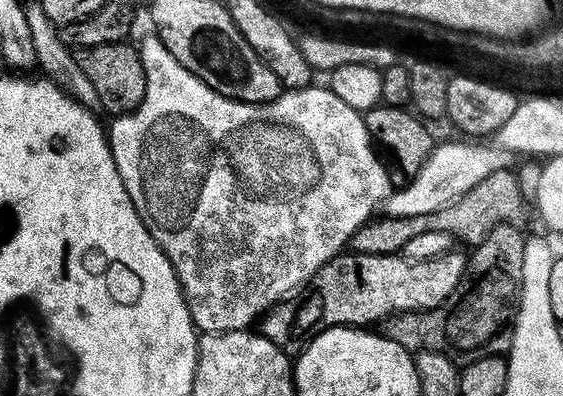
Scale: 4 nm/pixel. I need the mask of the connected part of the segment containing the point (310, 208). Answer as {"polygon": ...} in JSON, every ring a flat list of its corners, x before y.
{"polygon":[[149,34,138,44,138,51,146,70,146,98,142,98,133,112,115,117,111,121,112,128,110,124,106,132,116,169,122,178,122,186,126,186,126,194,130,194,130,202,134,202,134,210,142,218,146,230,160,243,166,258,170,258,180,289,184,292,184,299,188,302,192,322,197,329,204,334,251,329,268,309,295,297,311,281,314,273,326,266,330,258,341,255,352,235,373,219,372,210,379,209,390,193,388,172,384,169,383,162,376,157,377,149,366,130,363,115,346,106,346,102,342,102,342,98,338,98,338,94,334,94,327,86,284,90,276,100,268,104,243,104,218,94,213,88,206,86,206,82,190,74,190,70,186,70,186,66,182,66,182,62,178,62,178,58,170,54,170,50,166,50,159,36]]}

